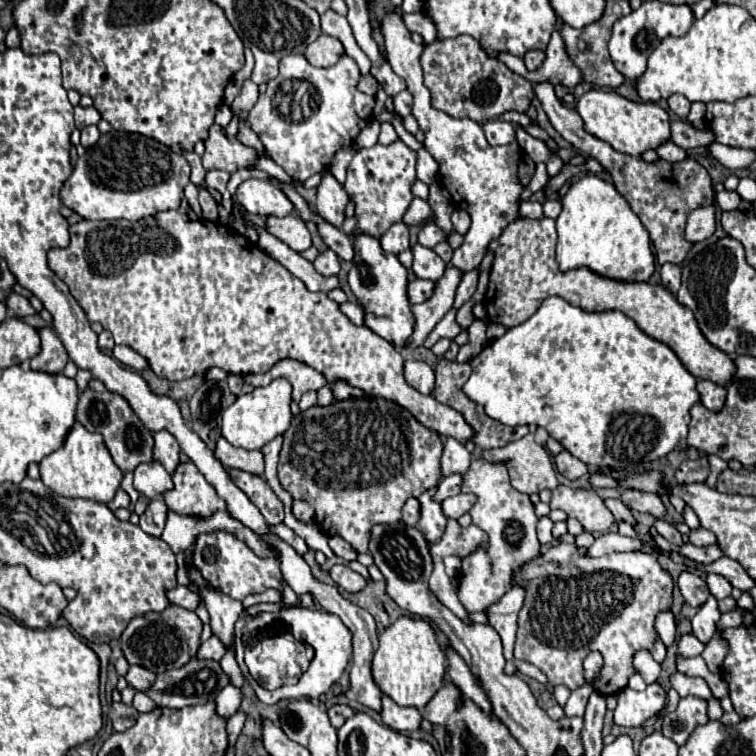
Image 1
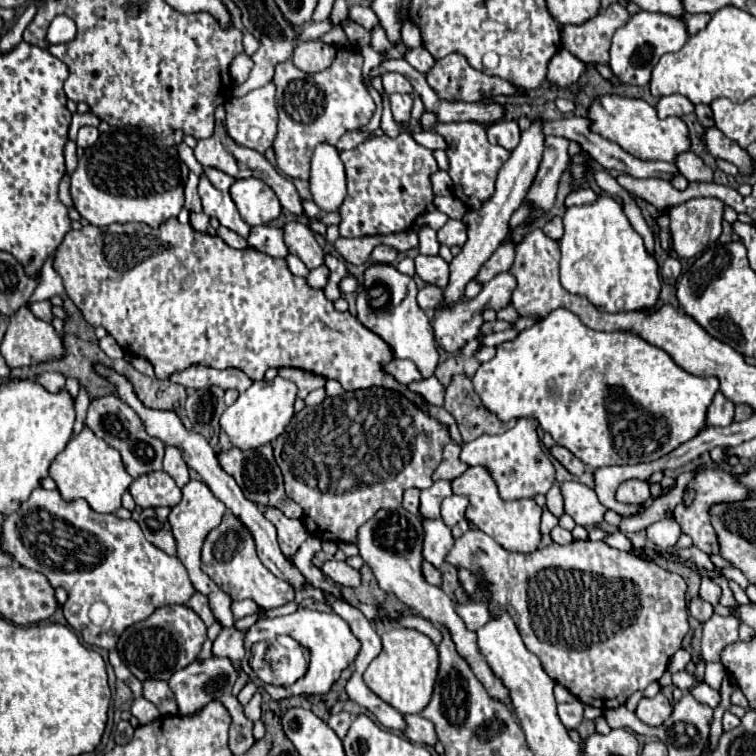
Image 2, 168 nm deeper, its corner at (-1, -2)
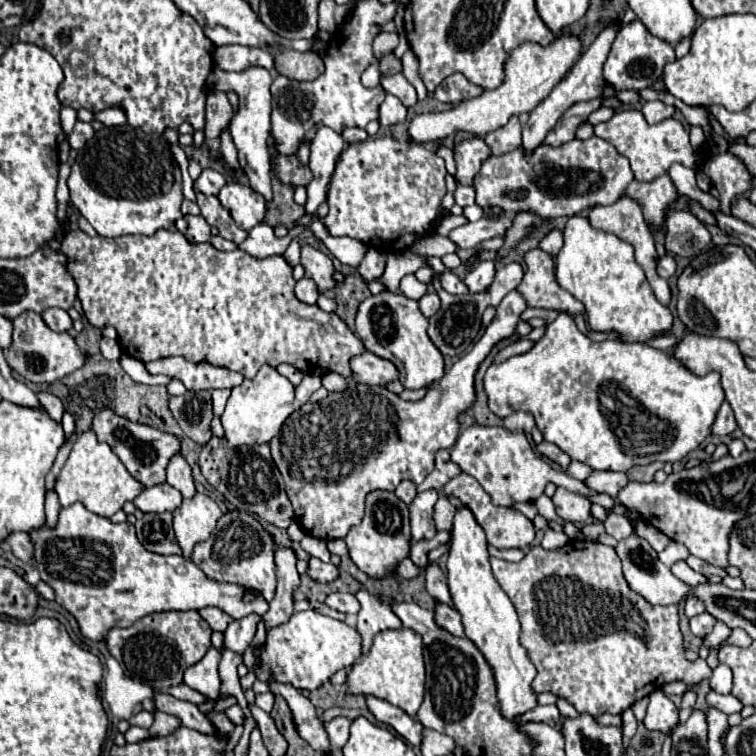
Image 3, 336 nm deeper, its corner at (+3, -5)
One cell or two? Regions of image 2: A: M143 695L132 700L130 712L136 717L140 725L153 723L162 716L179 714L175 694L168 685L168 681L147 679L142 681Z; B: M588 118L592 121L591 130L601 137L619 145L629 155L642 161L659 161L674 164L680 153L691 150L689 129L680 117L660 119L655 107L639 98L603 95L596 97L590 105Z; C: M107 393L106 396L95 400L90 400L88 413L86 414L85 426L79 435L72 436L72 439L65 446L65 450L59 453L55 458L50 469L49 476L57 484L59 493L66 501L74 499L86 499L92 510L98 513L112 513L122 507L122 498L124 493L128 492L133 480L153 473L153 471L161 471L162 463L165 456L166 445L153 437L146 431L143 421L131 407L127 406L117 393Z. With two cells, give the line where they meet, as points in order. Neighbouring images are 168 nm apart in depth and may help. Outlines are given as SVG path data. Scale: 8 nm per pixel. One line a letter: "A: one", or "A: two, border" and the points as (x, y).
A: two, border (142, 696), (154, 705), (161, 716)
B: one
C: two, border (86, 426), (118, 452), (124, 469), (133, 479)

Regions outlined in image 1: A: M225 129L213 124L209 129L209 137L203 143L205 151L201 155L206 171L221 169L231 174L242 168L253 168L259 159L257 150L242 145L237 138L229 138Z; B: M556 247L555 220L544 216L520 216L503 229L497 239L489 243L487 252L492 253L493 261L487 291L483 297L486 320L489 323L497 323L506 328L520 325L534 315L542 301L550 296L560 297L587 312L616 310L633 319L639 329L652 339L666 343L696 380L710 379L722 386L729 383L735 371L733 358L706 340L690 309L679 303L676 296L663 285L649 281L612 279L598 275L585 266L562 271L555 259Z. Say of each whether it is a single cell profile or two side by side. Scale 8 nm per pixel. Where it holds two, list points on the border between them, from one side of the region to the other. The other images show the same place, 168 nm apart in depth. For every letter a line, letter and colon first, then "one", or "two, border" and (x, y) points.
A: one
B: one

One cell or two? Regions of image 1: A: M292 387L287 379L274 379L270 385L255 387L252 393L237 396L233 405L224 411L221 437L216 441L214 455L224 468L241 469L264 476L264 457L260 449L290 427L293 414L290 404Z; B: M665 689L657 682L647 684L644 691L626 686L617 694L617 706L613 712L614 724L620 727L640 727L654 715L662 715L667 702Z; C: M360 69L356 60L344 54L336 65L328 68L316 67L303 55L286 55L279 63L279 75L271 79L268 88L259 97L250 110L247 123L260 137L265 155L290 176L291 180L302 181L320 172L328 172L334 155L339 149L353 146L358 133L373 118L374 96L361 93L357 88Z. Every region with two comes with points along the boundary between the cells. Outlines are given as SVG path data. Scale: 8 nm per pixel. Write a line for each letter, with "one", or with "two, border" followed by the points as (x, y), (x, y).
A: two, border (221, 437), (223, 436), (234, 446), (248, 449), (256, 448), (259, 450)
B: one
C: one

